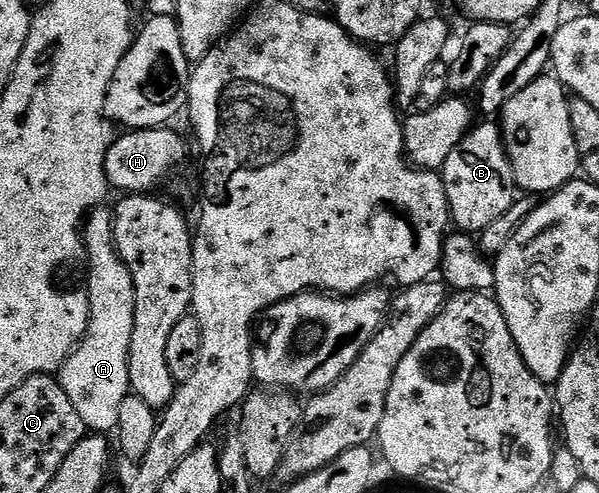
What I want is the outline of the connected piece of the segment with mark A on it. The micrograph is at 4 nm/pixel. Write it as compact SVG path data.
M94 209L89 212L84 223L84 259L90 262L90 320L86 336L62 364L60 382L64 393L68 393L68 401L72 401L76 413L80 413L80 421L84 421L86 428L94 433L110 433L116 428L120 405L126 395L131 394L130 346L134 324L134 286L132 273L118 256L114 244L114 216L109 210Z

